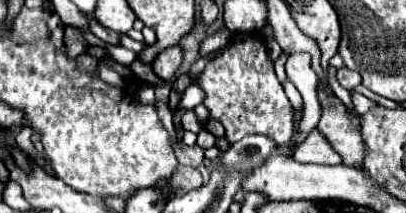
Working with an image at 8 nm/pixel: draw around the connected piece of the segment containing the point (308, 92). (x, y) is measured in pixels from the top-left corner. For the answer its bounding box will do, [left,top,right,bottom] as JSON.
[278,54,320,156]

